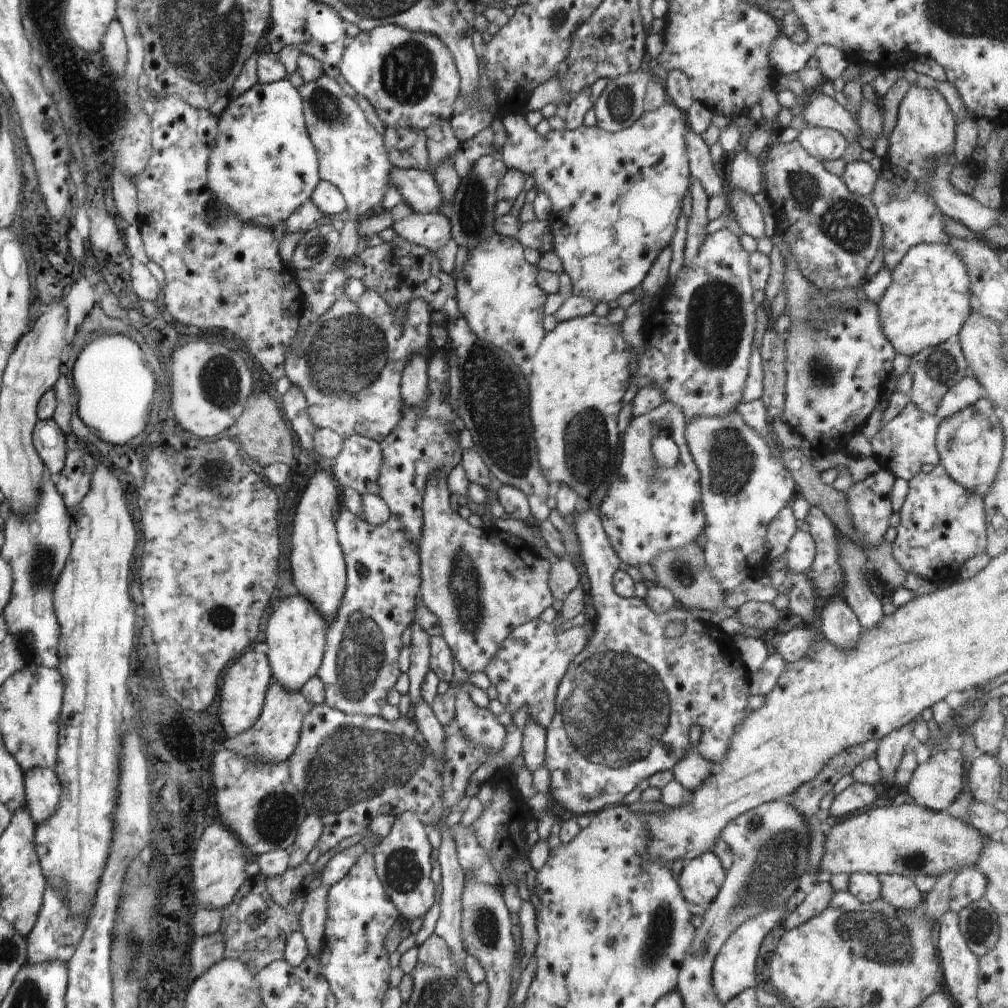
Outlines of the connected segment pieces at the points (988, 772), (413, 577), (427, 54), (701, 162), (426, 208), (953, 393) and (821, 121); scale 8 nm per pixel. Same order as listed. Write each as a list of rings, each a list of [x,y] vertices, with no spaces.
[[[983,753],[969,764],[968,782],[974,801],[992,805],[992,800],[998,798],[1001,791],[1001,772],[997,758],[990,754]]]
[[[346,509],[336,518],[335,529],[343,550],[347,585],[337,617],[326,629],[327,639],[316,675],[324,684],[326,705],[347,715],[380,716],[382,707],[387,703],[388,692],[394,689],[402,674],[398,665],[403,648],[401,637],[415,621],[415,609],[419,604],[422,584],[419,546],[408,540],[408,534],[396,516],[391,516],[385,524],[373,526]]]
[[[394,24],[361,31],[345,46],[338,70],[355,92],[370,100],[378,118],[386,124],[386,127],[410,126],[410,128],[426,131],[428,126],[432,126],[439,119],[449,120],[452,117],[459,92],[459,73],[450,50],[444,42],[432,34],[410,31]]]
[[[688,129],[684,134],[684,142],[686,142],[686,151],[688,152],[691,177],[702,184],[709,198],[716,198],[716,196],[727,193],[727,185],[716,174],[710,156],[710,148],[702,136],[694,134],[692,130]]]
[[[392,168],[390,185],[394,186],[413,213],[440,213],[442,194],[436,178],[429,171]]]
[[[965,377],[952,386],[940,402],[938,411],[933,415],[938,422],[960,413],[964,408],[972,406],[985,394],[984,388],[972,377]]]
[[[819,89],[811,93],[801,113],[807,126],[836,130],[848,143],[858,142],[858,136],[862,134],[858,120],[852,117],[849,109]]]

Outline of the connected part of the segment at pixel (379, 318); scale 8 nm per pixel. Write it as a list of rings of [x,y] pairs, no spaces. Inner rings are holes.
[[[367,289],[366,292],[364,292],[362,296],[359,296],[354,302],[347,298],[345,292],[340,298],[337,298],[337,301],[334,302],[331,309],[327,310],[326,314],[320,316],[320,320],[318,320],[318,322],[314,322],[306,328],[302,342],[298,344],[298,348],[296,348],[296,350],[293,350],[288,355],[288,358],[285,358],[284,362],[285,375],[288,376],[293,385],[300,387],[300,390],[302,390],[304,396],[306,397],[308,414],[314,423],[314,426],[317,429],[327,428],[333,430],[343,439],[356,434],[370,438],[378,443],[385,440],[392,433],[392,430],[395,430],[396,426],[400,424],[400,420],[402,420],[402,412],[404,412],[405,403],[403,402],[401,396],[400,380],[402,380],[402,370],[404,370],[404,366],[408,366],[408,362],[410,362],[416,354],[420,354],[422,358],[428,360],[434,353],[431,339],[431,316],[432,309],[424,298],[412,299],[410,304],[408,304],[407,324],[404,327],[400,326],[400,324],[396,322],[394,311],[390,308],[390,306],[388,306],[388,304],[386,304],[376,290]]]

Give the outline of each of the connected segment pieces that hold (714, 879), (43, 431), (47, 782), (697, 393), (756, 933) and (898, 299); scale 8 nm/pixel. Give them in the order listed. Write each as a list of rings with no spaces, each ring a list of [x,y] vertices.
[[[711,851],[684,864],[679,886],[688,904],[710,906],[725,880],[720,860]]]
[[[50,418],[39,420],[33,433],[35,449],[52,477],[55,477],[64,468],[66,446],[64,433],[57,422]]]
[[[36,767],[26,772],[27,811],[36,827],[54,816],[63,785],[56,770]]]
[[[722,228],[706,236],[698,255],[688,266],[684,265],[674,284],[662,288],[661,297],[653,307],[653,316],[645,317],[644,344],[636,351],[638,360],[630,366],[630,383],[638,389],[654,384],[664,392],[664,398],[676,404],[686,418],[694,416],[724,416],[737,409],[742,401],[744,384],[748,378],[749,358],[756,328],[754,288],[749,276],[749,253],[744,250],[740,238]]]
[[[776,906],[772,910],[764,910],[752,918],[748,918],[744,924],[740,924],[730,936],[724,945],[720,948],[716,956],[713,972],[712,985],[716,997],[722,1005],[726,1005],[728,1000],[735,998],[740,992],[748,988],[755,989],[756,983],[756,960],[759,955],[761,944],[768,933],[787,915],[788,909],[785,906]]]
[[[919,243],[914,246],[902,262],[895,266],[895,270],[891,272],[892,284],[880,302],[877,303],[880,310],[881,333],[888,338],[889,345],[893,347],[894,353],[912,357],[914,354],[921,352],[924,348],[930,346],[939,346],[949,340],[952,336],[958,335],[966,318],[972,312],[970,305],[970,276],[968,276],[968,268],[962,262],[960,254],[956,254],[956,250],[947,244],[927,244]]]

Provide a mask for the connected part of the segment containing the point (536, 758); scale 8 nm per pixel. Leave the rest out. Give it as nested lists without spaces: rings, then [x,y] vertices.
[[[527,720],[524,730],[521,731],[522,740],[522,756],[524,756],[524,764],[533,774],[538,768],[545,766],[546,762],[546,729],[538,726],[536,722]]]

